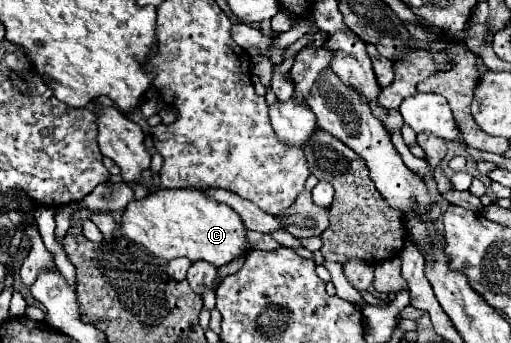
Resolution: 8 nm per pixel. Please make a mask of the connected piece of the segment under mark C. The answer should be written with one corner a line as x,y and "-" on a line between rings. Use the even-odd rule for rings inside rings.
155,190
141,200
127,204
121,216
121,234
163,260
179,256
195,260
207,260
217,268
231,262
251,246
245,238
245,226
239,214
227,204
215,202
203,196
199,190

